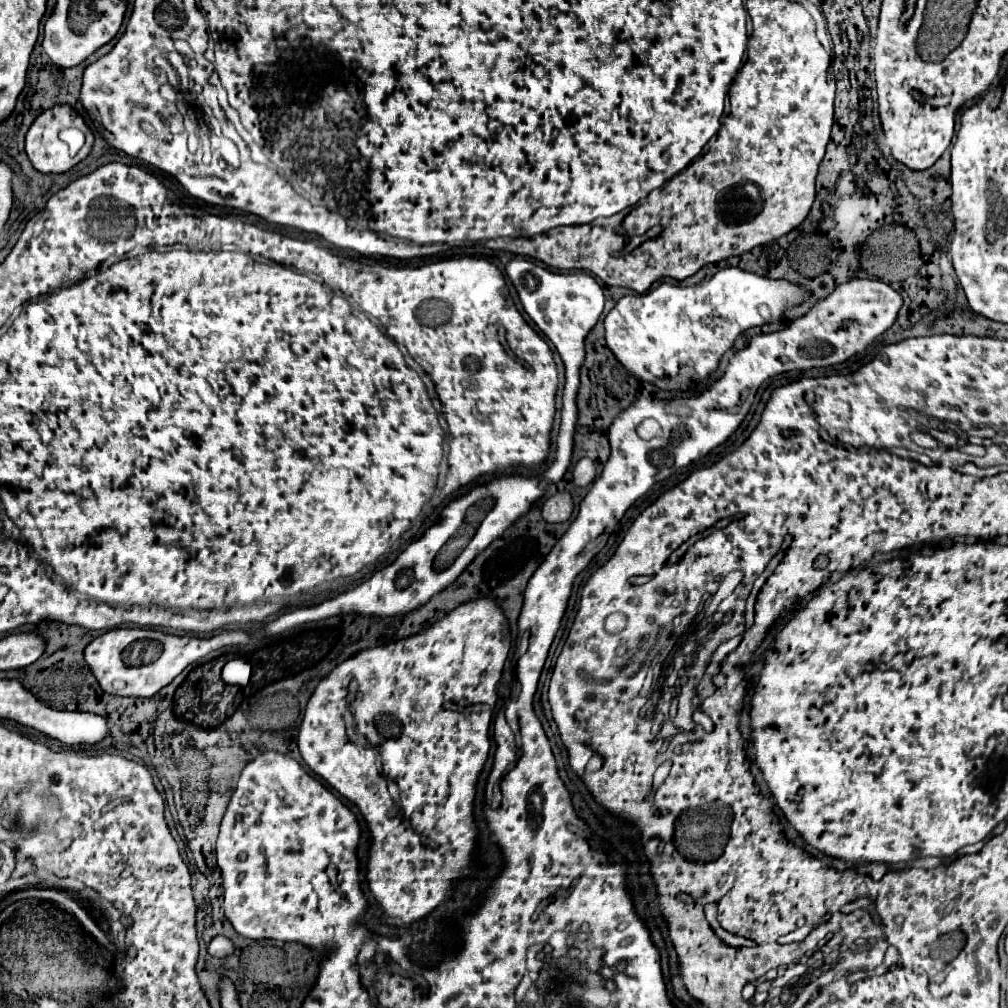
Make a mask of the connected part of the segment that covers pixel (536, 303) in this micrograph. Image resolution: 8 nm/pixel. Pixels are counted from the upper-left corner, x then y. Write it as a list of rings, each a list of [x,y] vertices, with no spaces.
[[[527,258],[509,260],[505,266],[505,272],[511,278],[511,282],[515,284],[525,312],[541,328],[541,332],[545,332],[545,336],[555,344],[555,348],[561,354],[561,360],[565,364],[565,388],[563,388],[561,428],[559,428],[559,436],[557,436],[557,454],[555,454],[553,464],[545,472],[545,480],[559,482],[572,463],[573,432],[575,432],[575,424],[577,424],[579,368],[581,368],[583,356],[585,356],[583,342],[603,312],[603,302],[605,302],[603,288],[587,272],[573,272],[573,274],[551,272],[543,266],[537,266],[535,262],[531,262]]]

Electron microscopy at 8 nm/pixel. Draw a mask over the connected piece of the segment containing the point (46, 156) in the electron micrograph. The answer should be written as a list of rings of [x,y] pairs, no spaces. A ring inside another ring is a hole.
[[[55,104],[53,108],[47,108],[45,112],[41,112],[41,114],[35,118],[35,122],[31,124],[31,128],[29,128],[29,132],[27,132],[27,138],[25,138],[25,152],[27,152],[29,160],[31,160],[31,164],[35,166],[35,170],[39,170],[39,172],[43,172],[43,174],[67,172],[69,168],[73,168],[77,162],[81,162],[81,160],[89,154],[91,146],[93,146],[93,132],[91,132],[89,126],[85,124],[83,116],[81,116],[73,106],[69,106],[69,104]],[[69,126],[81,128],[81,130],[85,132],[85,136],[87,136],[87,142],[85,142],[85,146],[81,148],[81,152],[79,152],[77,156],[71,156],[71,154],[67,152],[67,144],[59,140],[59,132],[65,130],[65,128],[69,128]]]

